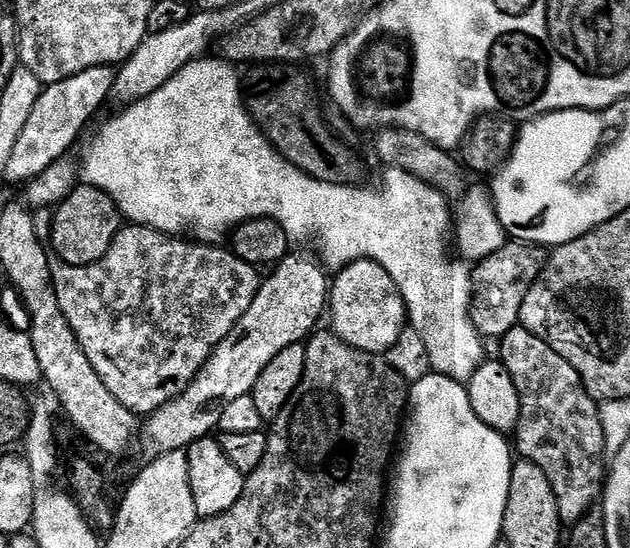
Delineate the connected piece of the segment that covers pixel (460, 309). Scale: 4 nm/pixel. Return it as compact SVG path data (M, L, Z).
M202 57L194 59L192 64L183 69L179 69L179 73L175 73L175 77L171 77L171 81L161 86L153 94L149 94L146 98L138 99L137 102L128 104L114 119L109 119L97 131L97 136L89 143L89 148L85 151L85 156L81 159L81 171L79 167L79 175L81 175L86 184L95 189L103 189L103 193L107 193L115 201L115 205L121 210L122 216L130 224L140 225L142 227L152 227L154 231L162 233L181 233L184 227L197 227L196 238L202 243L217 245L222 242L221 238L228 236L233 228L240 227L242 223L248 219L273 219L287 233L287 237L294 244L305 243L309 238L317 239L321 235L321 255L319 259L326 268L340 269L349 263L354 263L360 259L374 259L383 269L387 269L387 273L391 277L391 281L395 281L395 285L399 289L399 293L405 302L405 310L407 312L407 323L422 335L423 341L426 343L427 357L430 359L432 370L438 375L446 375L451 377L457 383L465 383L473 376L476 371L481 368L481 364L486 362L485 355L486 340L477 331L476 325L472 321L472 313L470 311L473 305L473 280L470 272L464 271L461 267L449 263L449 259L445 256L445 234L451 231L451 207L445 204L445 199L440 195L438 188L432 183L425 183L421 179L417 179L413 175L408 175L406 171L400 171L394 167L388 168L385 175L385 188L382 191L368 191L365 185L350 185L344 187L338 183L328 183L327 181L319 181L312 179L307 173L303 173L295 165L291 165L285 160L272 145L256 123L249 115L249 109L246 100L241 100L241 83L237 80L238 68L232 62L226 61L224 58L209 59L210 57Z

